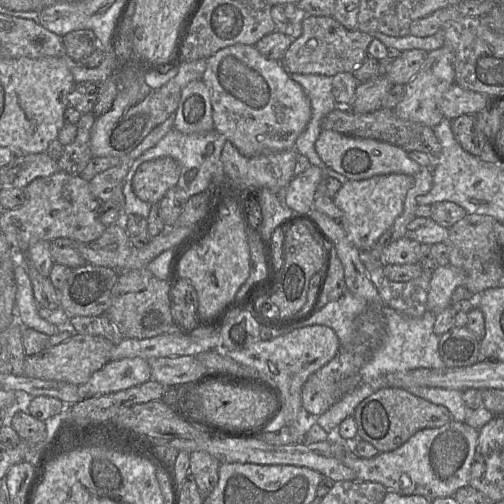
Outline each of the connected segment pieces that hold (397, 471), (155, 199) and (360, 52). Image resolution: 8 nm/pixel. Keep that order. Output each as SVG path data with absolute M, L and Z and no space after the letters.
M452 420L440 428L420 430L399 448L390 452L379 453L370 459L359 457L354 452L352 444L344 442L343 464L356 474L357 481L377 482L384 485L388 491L400 495L422 495L429 499L451 497L458 489L469 485L478 435L478 430L465 423Z
M171 157L145 161L133 177L133 191L142 201L159 204L167 192L177 186L180 172L179 164Z
M307 16L302 22L302 34L292 41L280 60L288 74L320 74L333 77L341 72L352 72L368 56L372 36L359 29L347 30L333 16Z

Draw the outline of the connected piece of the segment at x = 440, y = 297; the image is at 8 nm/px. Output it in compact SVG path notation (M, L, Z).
M438 266L432 271L432 278L428 291L427 310L439 314L444 309L451 307L451 296L454 290L462 286L464 272L448 266Z

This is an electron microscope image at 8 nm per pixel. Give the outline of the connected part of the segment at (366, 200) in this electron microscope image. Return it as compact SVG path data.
M404 174L377 175L365 180L349 180L343 184L333 198L342 211L340 224L348 239L359 251L370 251L379 238L393 225L403 212L408 190L414 184L414 177Z

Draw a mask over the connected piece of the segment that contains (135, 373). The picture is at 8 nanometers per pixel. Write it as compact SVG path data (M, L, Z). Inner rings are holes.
M124 358L109 361L93 373L89 380L78 386L81 400L115 393L151 380L149 361L140 358Z

